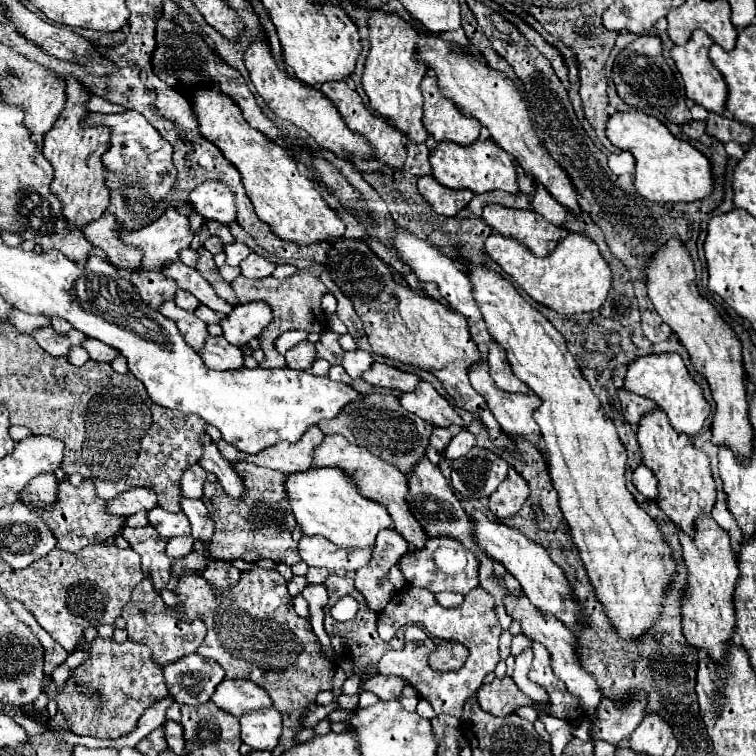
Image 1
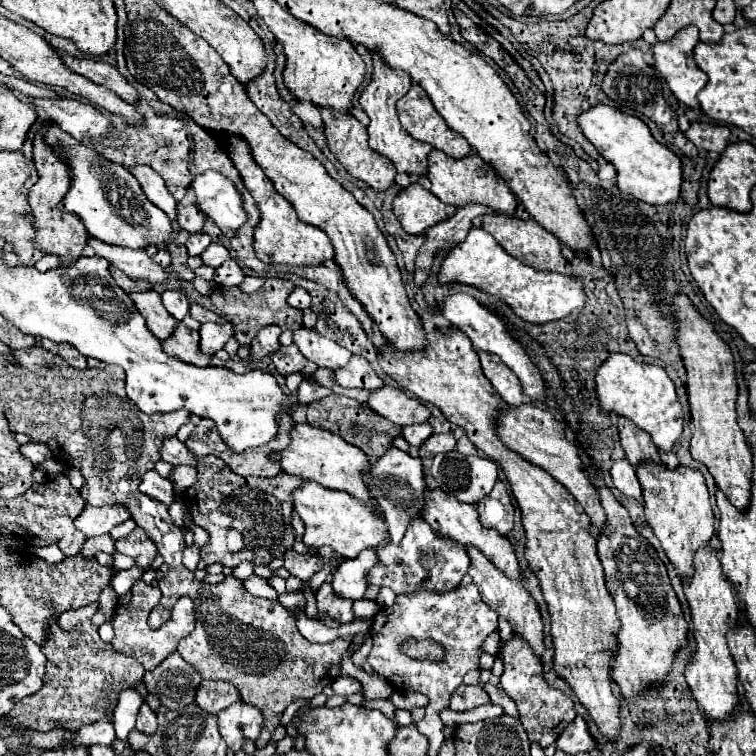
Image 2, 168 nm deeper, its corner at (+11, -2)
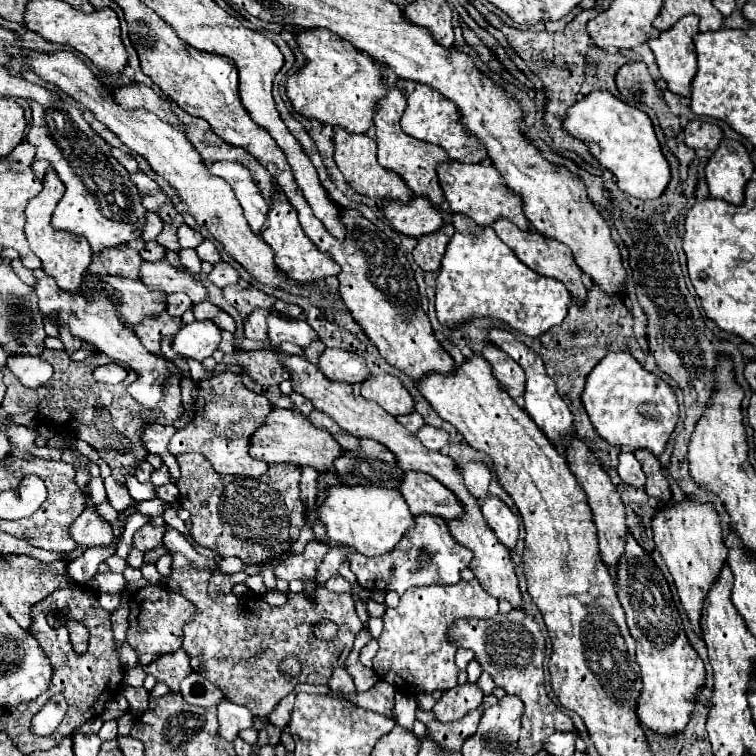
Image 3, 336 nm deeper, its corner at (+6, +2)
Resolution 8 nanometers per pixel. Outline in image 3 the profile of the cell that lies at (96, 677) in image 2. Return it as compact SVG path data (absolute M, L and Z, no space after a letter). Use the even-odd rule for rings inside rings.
M73 586L73 588L61 588L55 590L53 594L49 594L49 598L45 598L43 602L37 602L37 606L33 606L31 610L31 628L29 634L33 634L33 638L37 638L39 646L45 650L45 654L49 656L51 668L53 668L53 676L51 676L51 692L61 692L69 704L69 710L63 718L63 722L57 726L57 730L53 732L53 738L59 742L67 736L73 734L75 728L79 728L81 724L95 720L103 714L105 704L115 698L121 692L121 680L123 680L123 668L119 664L119 658L115 654L115 640L113 640L113 628L111 628L111 612L103 610L99 606L99 594L87 586ZM51 610L59 610L65 612L69 616L69 620L79 620L83 622L89 632L91 632L91 640L89 640L89 648L85 652L85 656L77 656L69 644L69 632L66 626L58 628L49 628L45 622L47 612Z

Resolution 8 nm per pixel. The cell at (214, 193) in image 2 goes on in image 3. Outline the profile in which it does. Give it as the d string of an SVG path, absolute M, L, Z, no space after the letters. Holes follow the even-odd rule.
M215 162L209 166L209 172L231 184L235 198L243 208L247 224L251 226L253 234L259 234L263 230L269 204L265 202L261 190L253 182L253 174L239 162Z

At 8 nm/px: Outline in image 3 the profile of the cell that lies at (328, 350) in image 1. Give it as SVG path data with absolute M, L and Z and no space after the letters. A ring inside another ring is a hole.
M253 350L253 352L233 352L225 354L223 362L215 366L215 372L233 372L237 368L245 372L253 382L261 386L279 386L289 378L289 372L279 364L279 356L273 350Z

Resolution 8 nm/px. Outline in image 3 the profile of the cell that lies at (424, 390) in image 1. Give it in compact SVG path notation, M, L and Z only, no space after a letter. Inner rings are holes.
M391 374L369 376L365 382L361 382L361 396L377 402L391 416L413 412L413 398L403 388L399 378Z

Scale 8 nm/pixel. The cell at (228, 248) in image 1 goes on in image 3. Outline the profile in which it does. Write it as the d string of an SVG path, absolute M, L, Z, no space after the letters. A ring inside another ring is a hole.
M203 240L203 242L195 248L195 252L197 252L197 256L199 256L201 260L211 262L211 264L217 264L217 262L221 260L221 256L219 256L219 252L217 252L217 248L215 248L215 244L213 244L211 240Z

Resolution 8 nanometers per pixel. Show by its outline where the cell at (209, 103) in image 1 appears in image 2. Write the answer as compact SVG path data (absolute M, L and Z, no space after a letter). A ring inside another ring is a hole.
M240 136L220 138L220 150L236 166L246 190L252 194L252 198L260 210L260 222L254 228L254 250L262 262L290 264L290 266L300 266L300 264L314 266L314 264L322 264L324 260L334 256L330 238L324 236L320 228L300 222L300 218L296 218L296 210L292 210L292 204L282 194L276 192L270 178L260 170L260 166L256 166L256 162L252 158L252 150L248 150L248 142L244 142Z

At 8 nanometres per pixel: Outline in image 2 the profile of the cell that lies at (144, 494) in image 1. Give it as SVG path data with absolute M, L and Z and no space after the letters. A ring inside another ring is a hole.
M86 506L74 524L88 538L92 538L110 532L114 526L122 524L128 518L130 514L128 510L124 510L124 506Z

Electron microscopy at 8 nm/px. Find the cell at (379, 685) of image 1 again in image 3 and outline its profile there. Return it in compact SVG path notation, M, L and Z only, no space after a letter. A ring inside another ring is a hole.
M337 668L337 670L333 670L333 674L329 678L329 688L331 688L331 692L349 696L349 694L353 694L353 678L349 676L349 672L345 668Z

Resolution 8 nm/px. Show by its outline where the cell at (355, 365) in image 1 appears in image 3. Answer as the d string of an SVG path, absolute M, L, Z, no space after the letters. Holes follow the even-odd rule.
M269 314L267 326L269 326L269 342L273 348L277 348L281 342L295 342L299 346L309 346L311 342L319 340L315 330L305 320L287 322L275 314Z

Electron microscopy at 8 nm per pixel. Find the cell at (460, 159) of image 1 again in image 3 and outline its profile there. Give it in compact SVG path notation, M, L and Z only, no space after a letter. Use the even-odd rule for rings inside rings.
M449 160L449 164L437 166L437 174L439 174L439 184L443 188L443 194L445 194L445 200L451 208L451 212L459 212L459 214L469 216L481 228L491 226L499 218L507 218L515 226L519 226L521 230L529 230L529 222L523 214L521 196L517 196L515 192L511 192L505 186L501 174L493 166L461 164L461 162Z

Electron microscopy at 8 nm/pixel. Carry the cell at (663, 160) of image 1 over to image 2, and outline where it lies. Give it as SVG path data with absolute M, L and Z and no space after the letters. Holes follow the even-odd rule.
M592 106L578 116L584 136L598 148L598 152L616 166L618 188L646 204L668 204L680 198L682 188L682 162L666 146L654 140L648 126L630 114L624 114L612 106Z

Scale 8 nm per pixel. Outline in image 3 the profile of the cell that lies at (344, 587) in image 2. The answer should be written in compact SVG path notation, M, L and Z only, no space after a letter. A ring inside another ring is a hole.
M331 548L327 554L325 554L325 558L323 558L323 562L319 564L319 568L317 568L317 584L325 584L333 574L337 574L337 570L339 570L339 564L343 562L343 558L347 558L347 552L351 552L349 548Z

